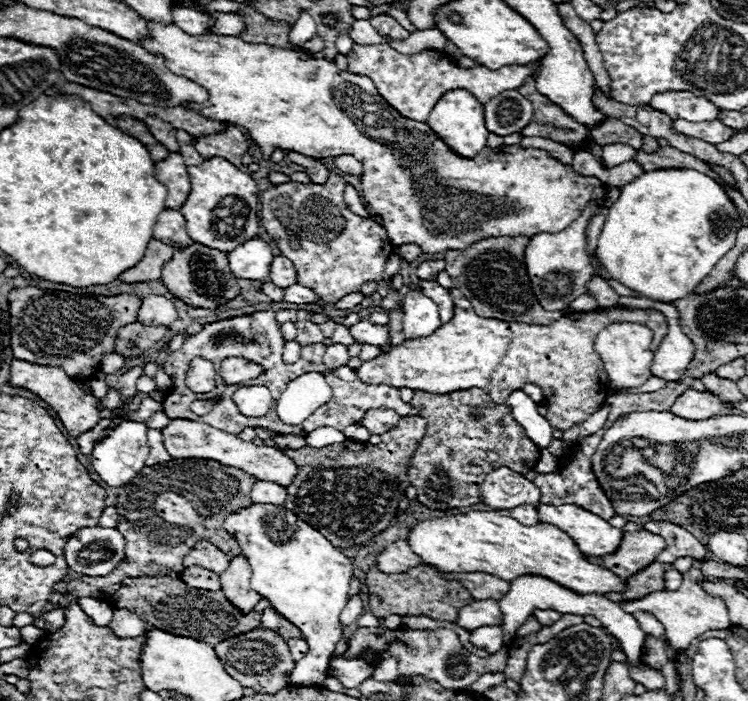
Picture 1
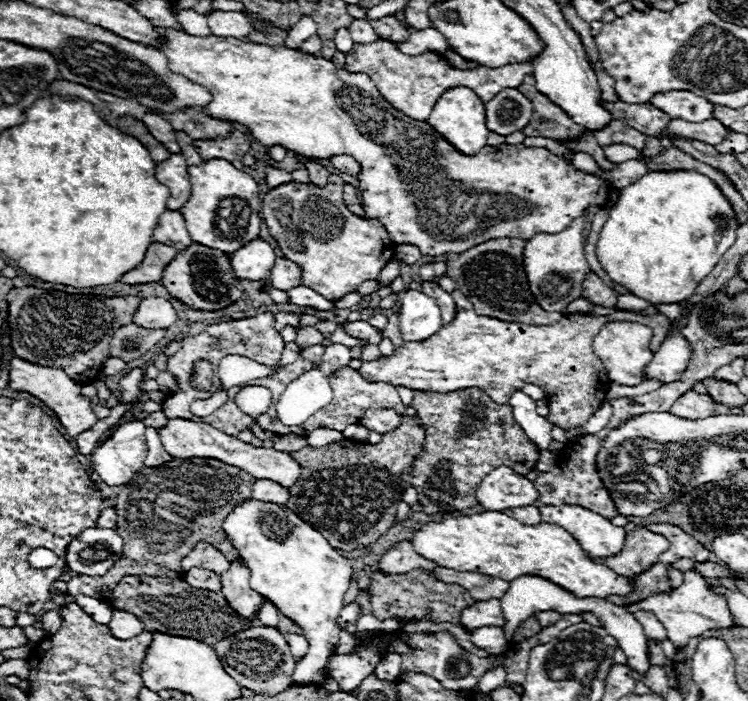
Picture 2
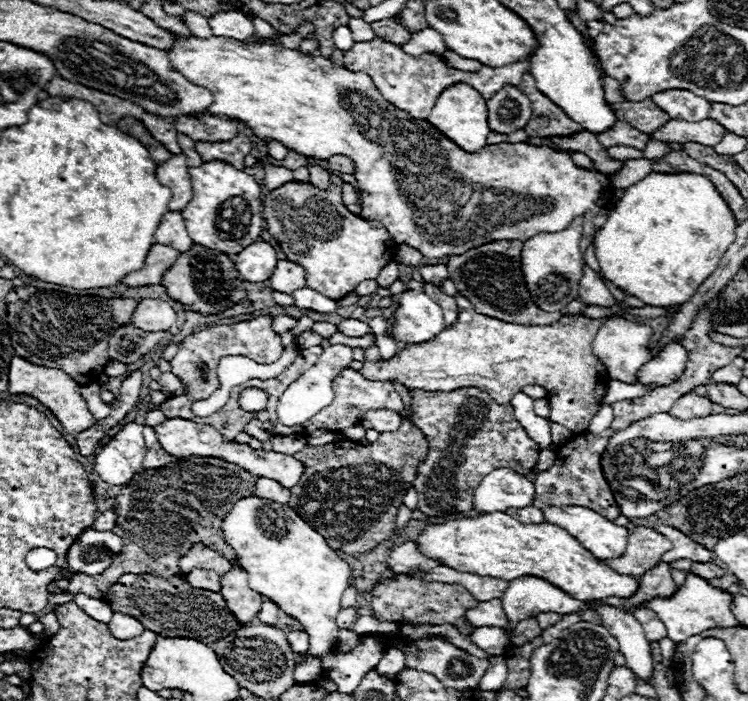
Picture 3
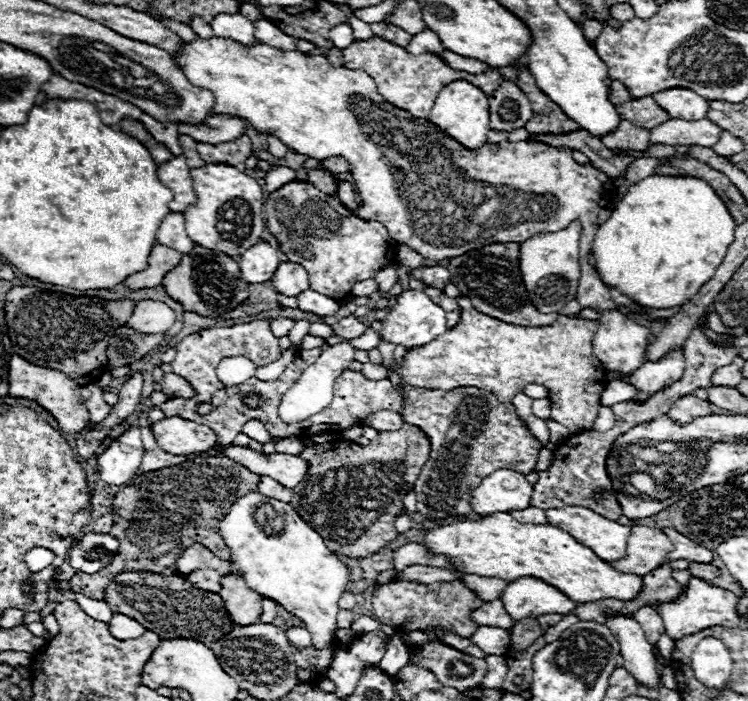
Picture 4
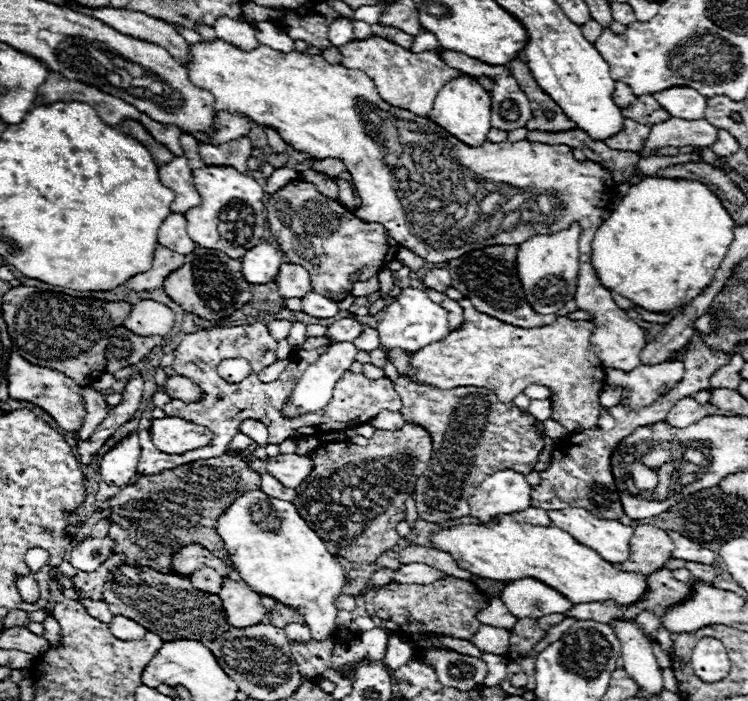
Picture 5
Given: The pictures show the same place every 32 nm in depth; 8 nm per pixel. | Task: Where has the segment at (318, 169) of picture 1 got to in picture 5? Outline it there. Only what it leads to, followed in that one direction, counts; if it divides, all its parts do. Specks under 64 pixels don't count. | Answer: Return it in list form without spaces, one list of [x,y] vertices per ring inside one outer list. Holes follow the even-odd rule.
[[[306,170],[306,172],[302,172],[300,178],[306,180],[306,182],[312,182],[312,184],[320,190],[320,194],[326,194],[328,198],[338,200],[338,186],[336,186],[336,182],[334,182],[332,178],[322,176],[320,172],[314,172],[314,170]]]

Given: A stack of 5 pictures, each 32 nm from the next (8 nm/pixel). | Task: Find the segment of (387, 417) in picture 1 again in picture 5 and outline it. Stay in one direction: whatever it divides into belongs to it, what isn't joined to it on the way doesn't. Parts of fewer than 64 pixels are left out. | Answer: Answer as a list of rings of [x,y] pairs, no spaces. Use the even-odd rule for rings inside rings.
[[[384,410],[382,414],[378,414],[378,416],[374,416],[374,418],[370,420],[370,426],[378,428],[378,430],[398,430],[404,422],[406,422],[406,420],[402,418],[400,412],[394,414],[394,412]]]

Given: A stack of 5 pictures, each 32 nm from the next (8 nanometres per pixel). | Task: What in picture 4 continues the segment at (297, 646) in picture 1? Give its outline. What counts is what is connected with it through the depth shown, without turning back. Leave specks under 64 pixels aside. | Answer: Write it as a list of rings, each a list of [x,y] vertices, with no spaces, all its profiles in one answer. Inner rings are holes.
[[[288,628],[286,634],[294,646],[308,646],[310,644],[310,632],[306,628]]]

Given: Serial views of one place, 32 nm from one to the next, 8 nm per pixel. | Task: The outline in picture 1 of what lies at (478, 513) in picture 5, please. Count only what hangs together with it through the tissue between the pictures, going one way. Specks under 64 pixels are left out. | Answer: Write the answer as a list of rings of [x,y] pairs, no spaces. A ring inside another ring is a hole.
[[[502,466],[484,478],[480,498],[488,508],[506,510],[522,504],[538,504],[540,490],[522,474],[516,474],[514,470]]]

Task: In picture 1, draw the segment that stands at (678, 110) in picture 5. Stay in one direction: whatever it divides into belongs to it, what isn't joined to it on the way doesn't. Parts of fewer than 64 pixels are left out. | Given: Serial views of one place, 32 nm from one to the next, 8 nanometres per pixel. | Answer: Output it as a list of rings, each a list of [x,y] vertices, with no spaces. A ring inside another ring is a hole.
[[[690,92],[656,94],[650,100],[650,106],[668,114],[672,120],[684,118],[688,122],[706,122],[718,118],[718,108],[710,100],[702,96],[694,96]]]

